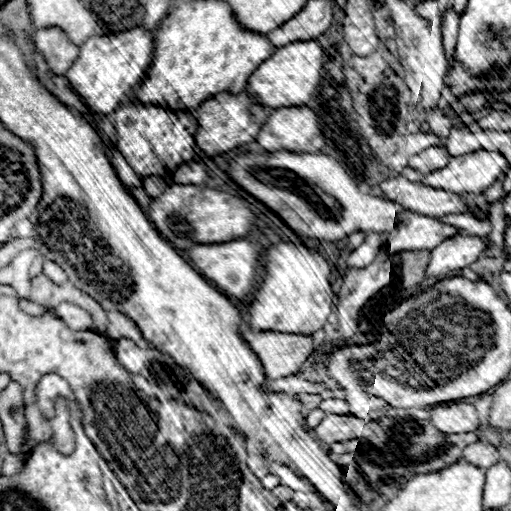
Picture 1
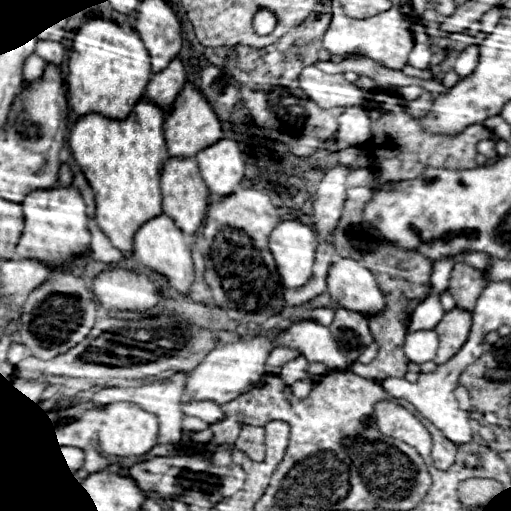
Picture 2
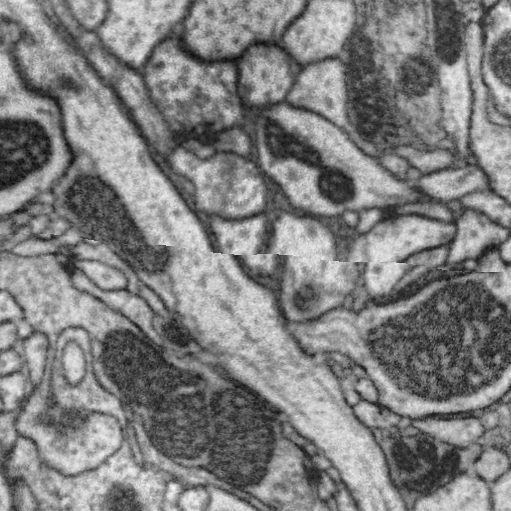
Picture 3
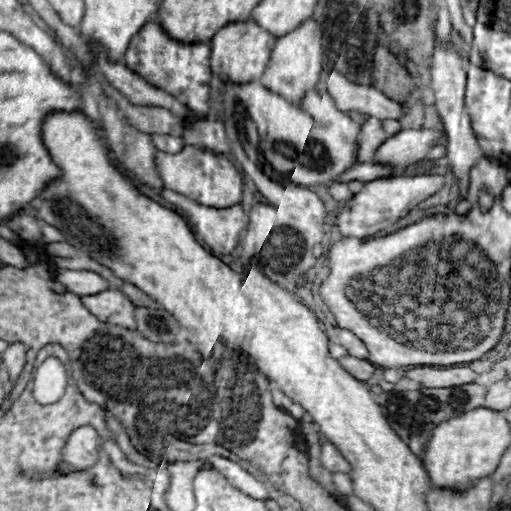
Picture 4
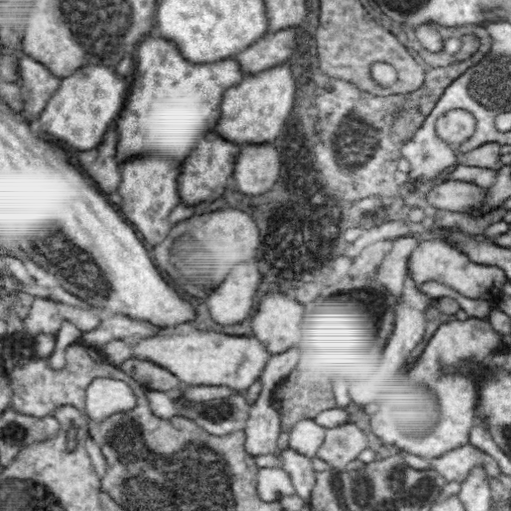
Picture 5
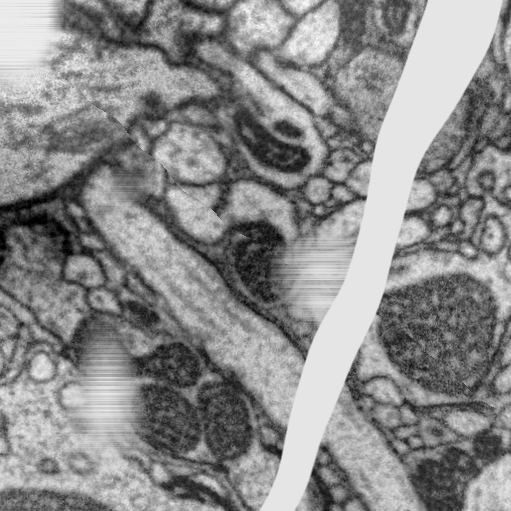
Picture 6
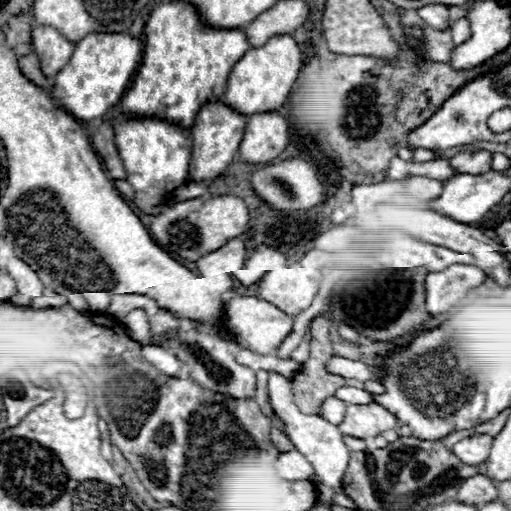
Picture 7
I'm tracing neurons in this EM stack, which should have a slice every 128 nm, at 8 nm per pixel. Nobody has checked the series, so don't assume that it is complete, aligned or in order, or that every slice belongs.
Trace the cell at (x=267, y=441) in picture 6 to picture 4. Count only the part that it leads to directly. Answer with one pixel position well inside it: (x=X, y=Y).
(x=279, y=397)

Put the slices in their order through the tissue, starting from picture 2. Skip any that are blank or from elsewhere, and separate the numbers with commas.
2, 5, 7, 1, 3, 4, 6

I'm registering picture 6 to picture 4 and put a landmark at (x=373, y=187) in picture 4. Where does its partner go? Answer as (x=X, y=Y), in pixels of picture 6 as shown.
(x=355, y=204)

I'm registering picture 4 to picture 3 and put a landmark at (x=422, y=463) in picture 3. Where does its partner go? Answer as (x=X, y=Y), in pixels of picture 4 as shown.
(x=424, y=412)

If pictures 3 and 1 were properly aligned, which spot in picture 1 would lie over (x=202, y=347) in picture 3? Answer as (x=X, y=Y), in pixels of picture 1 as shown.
(x=180, y=374)

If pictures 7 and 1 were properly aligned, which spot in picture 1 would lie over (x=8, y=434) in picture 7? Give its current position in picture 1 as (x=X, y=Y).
(x=7, y=472)

